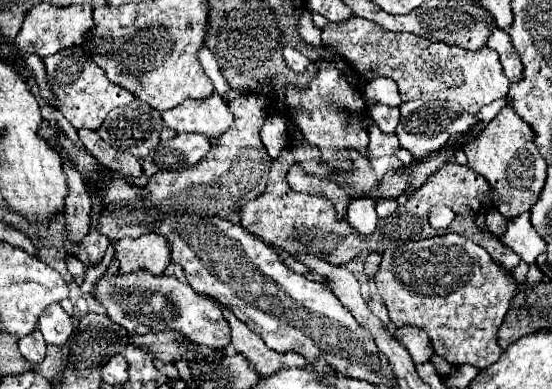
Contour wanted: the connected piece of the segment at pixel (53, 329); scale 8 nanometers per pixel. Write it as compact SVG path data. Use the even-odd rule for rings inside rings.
M51 304L43 310L43 316L39 316L39 330L47 344L63 346L73 334L73 318L59 304Z

